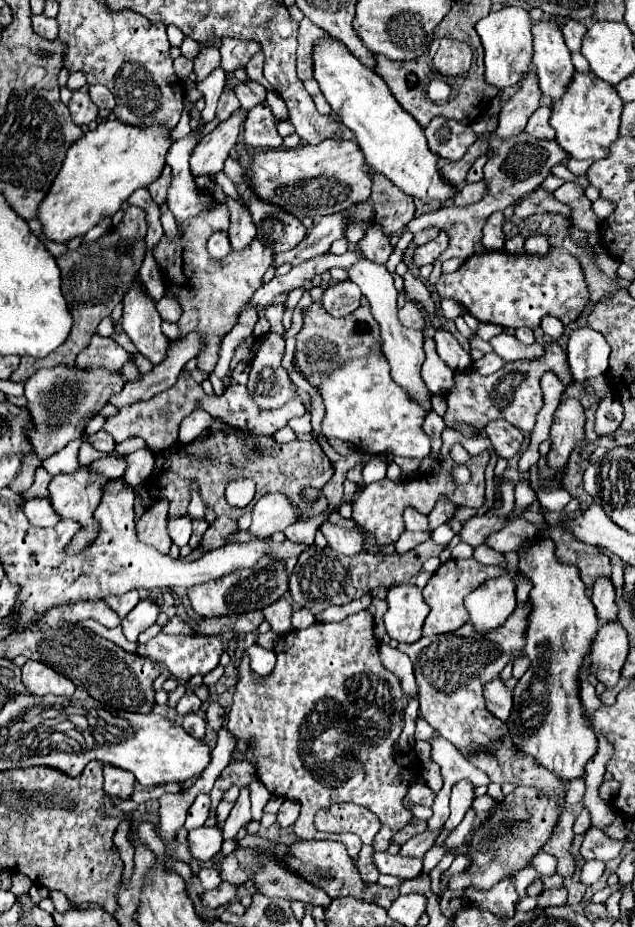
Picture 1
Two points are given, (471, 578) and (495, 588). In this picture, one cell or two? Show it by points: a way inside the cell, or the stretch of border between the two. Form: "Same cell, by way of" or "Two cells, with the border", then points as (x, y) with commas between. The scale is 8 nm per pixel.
Two cells, with the border (469, 622), (469, 613), (464, 605), (465, 598), (482, 585), (484, 581), (501, 577), (506, 573)

